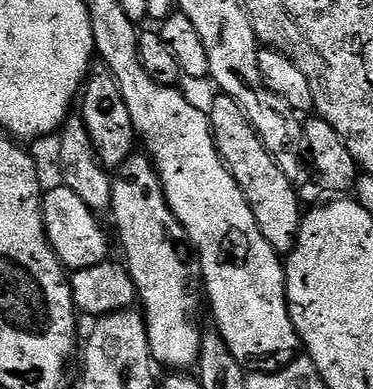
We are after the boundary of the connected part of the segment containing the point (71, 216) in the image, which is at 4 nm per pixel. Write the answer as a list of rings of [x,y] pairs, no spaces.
[[[55,184],[51,190],[49,187],[42,196],[42,215],[46,238],[67,271],[92,268],[94,264],[105,262],[111,257],[112,238],[108,230],[106,235],[106,230],[102,227],[103,219],[92,208],[88,208],[88,204],[84,204],[84,200],[80,200],[72,188],[61,184]]]

